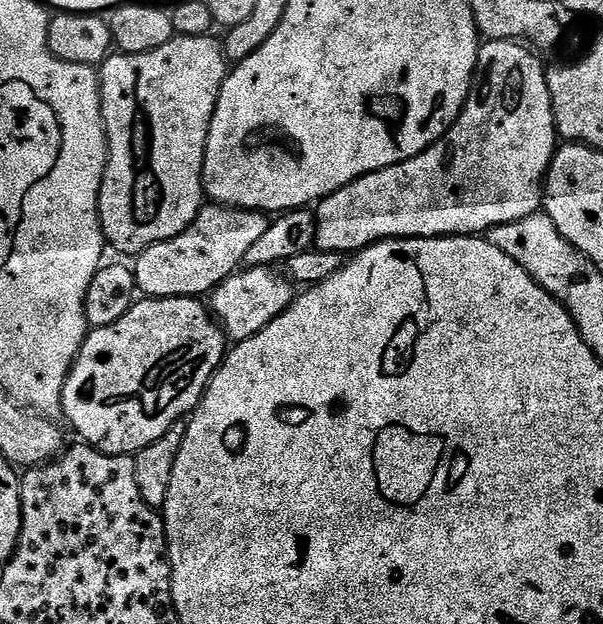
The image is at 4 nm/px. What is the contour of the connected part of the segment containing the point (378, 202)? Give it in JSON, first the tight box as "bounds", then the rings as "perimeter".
{"bounds":[314,39,560,253],"perimeter":[[[492,39],[479,46],[478,67],[474,71],[474,82],[470,85],[470,92],[465,105],[462,106],[462,112],[459,113],[456,122],[428,150],[403,163],[385,167],[376,173],[368,173],[364,177],[344,185],[344,189],[336,189],[336,193],[332,193],[327,199],[321,200],[317,204],[314,220],[314,247],[319,251],[357,253],[378,243],[381,239],[435,239],[438,235],[473,235],[478,237],[483,233],[489,233],[493,227],[508,225],[529,215],[539,214],[544,203],[544,180],[550,163],[554,159],[554,152],[559,146],[560,136],[557,129],[554,128],[554,110],[552,101],[548,98],[545,82],[540,81],[540,75],[534,72],[533,65],[526,60],[524,52],[518,51],[518,47],[519,44],[513,39]]]}

